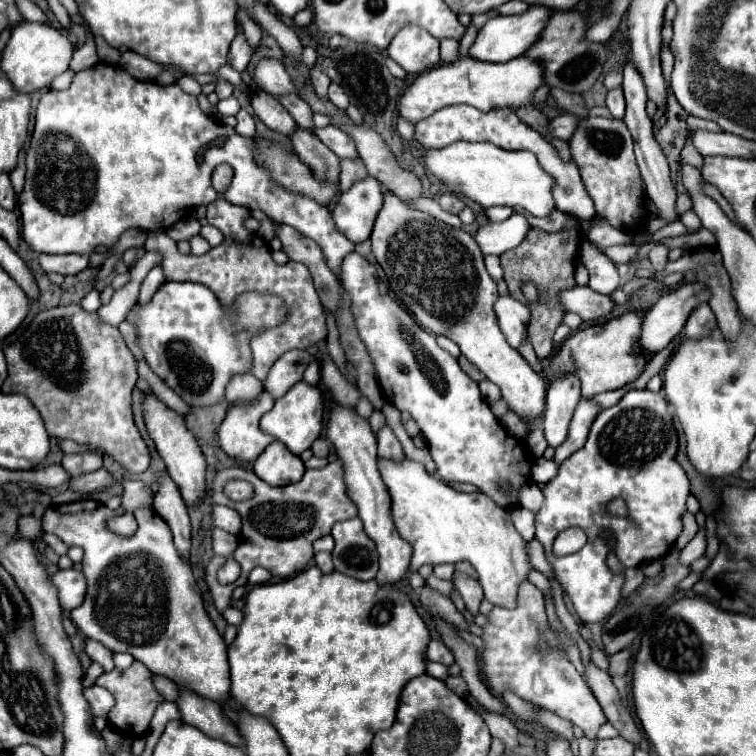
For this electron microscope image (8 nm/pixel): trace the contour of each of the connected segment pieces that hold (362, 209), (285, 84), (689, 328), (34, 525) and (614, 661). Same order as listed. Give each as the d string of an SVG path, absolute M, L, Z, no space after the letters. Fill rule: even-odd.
M368 175L342 193L336 209L332 211L332 219L352 243L366 241L374 229L382 201L382 185Z
M262 59L254 67L254 83L276 97L296 93L294 81L290 79L282 61L276 61L276 59Z
M702 303L698 305L692 315L688 317L686 321L686 327L684 327L684 333L686 337L690 339L698 339L698 337L704 337L706 331L710 331L712 327L716 327L716 319L714 319L714 313L710 309L708 303Z
M24 515L18 521L18 533L20 533L20 537L26 537L26 539L38 539L44 535L42 521L34 515Z
M622 649L610 657L610 675L624 675L630 667L632 649Z

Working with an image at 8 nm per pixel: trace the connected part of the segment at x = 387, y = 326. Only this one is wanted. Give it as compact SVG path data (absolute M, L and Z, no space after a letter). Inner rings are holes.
M356 251L346 255L346 259L342 261L340 283L346 289L346 293L350 295L350 311L354 315L354 325L356 325L356 331L358 331L362 343L366 345L366 349L370 353L370 359L374 363L380 387L388 389L390 401L400 411L408 411L410 417L418 423L422 435L428 441L428 449L432 453L432 459L436 463L436 473L448 483L452 483L452 481L472 483L482 493L486 493L494 503L498 503L502 509L514 511L518 507L520 487L530 483L532 461L530 461L528 451L524 449L524 441L520 441L514 435L504 431L500 421L490 411L488 403L482 399L478 383L472 381L460 369L458 361L450 353L446 353L444 349L440 349L436 345L436 335L426 333L424 329L420 329L418 323L410 317L410 313L404 307L400 307L392 297L384 297L380 293L376 269ZM500 479L506 479L510 483L512 497L510 497L510 493L502 493L502 491L496 489L496 483Z

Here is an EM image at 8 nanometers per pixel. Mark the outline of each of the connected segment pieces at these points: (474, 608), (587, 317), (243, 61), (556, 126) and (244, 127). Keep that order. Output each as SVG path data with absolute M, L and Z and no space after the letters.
M458 575L458 579L454 579L454 585L456 585L460 597L464 599L466 609L472 615L478 615L480 613L480 603L484 599L484 591L482 591L480 583L476 579L466 577L466 575Z
M578 285L574 289L562 291L560 301L566 307L566 311L578 313L584 321L596 321L608 317L616 307L610 295L602 295L592 291L590 287L578 287Z
M236 35L228 51L228 65L232 65L238 73L242 73L248 67L250 57L252 57L252 47L246 43L246 37Z
M570 113L558 115L558 117L554 117L554 119L550 121L550 131L552 131L554 137L560 137L560 139L568 141L570 135L574 133L574 127L576 127L578 123L580 123L580 117L576 117L576 115L570 115Z
M240 110L236 115L237 125L236 131L238 133L242 133L242 135L248 135L248 137L254 137L254 131L256 131L256 127L254 127L254 118L246 111Z

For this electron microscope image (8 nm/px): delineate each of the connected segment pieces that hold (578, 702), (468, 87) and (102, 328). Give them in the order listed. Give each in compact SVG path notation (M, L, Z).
M522 583L518 605L516 609L502 609L494 607L488 615L490 623L484 627L484 643L486 651L480 655L484 661L484 679L488 687L502 695L504 689L514 691L524 701L530 701L538 707L544 707L562 719L572 721L580 729L584 729L584 735L588 739L596 737L596 731L600 725L604 725L608 719L592 695L590 687L584 683L584 679L578 675L574 665L568 661L568 657L562 651L556 651L556 637L546 635L546 645L536 651L534 643L540 641L538 627L546 625L546 613L544 613L544 599L542 593L532 583Z
M470 57L456 59L454 63L442 63L420 73L410 87L404 91L398 111L410 123L418 123L420 119L432 115L434 111L446 105L472 105L480 111L490 111L496 107L522 107L532 103L532 91L544 85L544 71L540 63L534 63L526 57L516 57L506 63L484 63Z
M80 305L54 307L36 315L26 333L4 349L4 355L8 361L8 379L4 381L2 391L26 395L40 411L46 431L52 437L100 447L130 473L144 473L148 469L150 451L140 437L132 415L132 389L138 379L136 359L126 347L118 327L102 323L96 313L84 311Z

